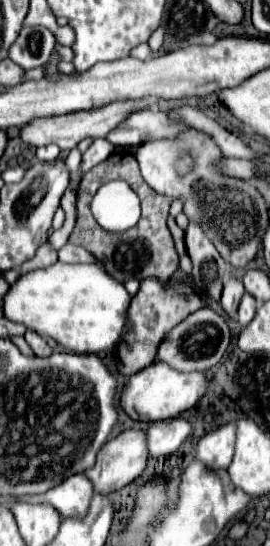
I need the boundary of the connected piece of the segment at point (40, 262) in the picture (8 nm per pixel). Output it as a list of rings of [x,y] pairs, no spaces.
[[[44,243],[44,245],[42,245],[42,249],[38,249],[38,253],[34,255],[34,259],[26,261],[26,265],[22,265],[22,267],[20,267],[20,275],[26,275],[26,273],[36,271],[36,269],[50,267],[50,265],[54,265],[56,261],[58,261],[56,251],[54,251],[48,243]]]

